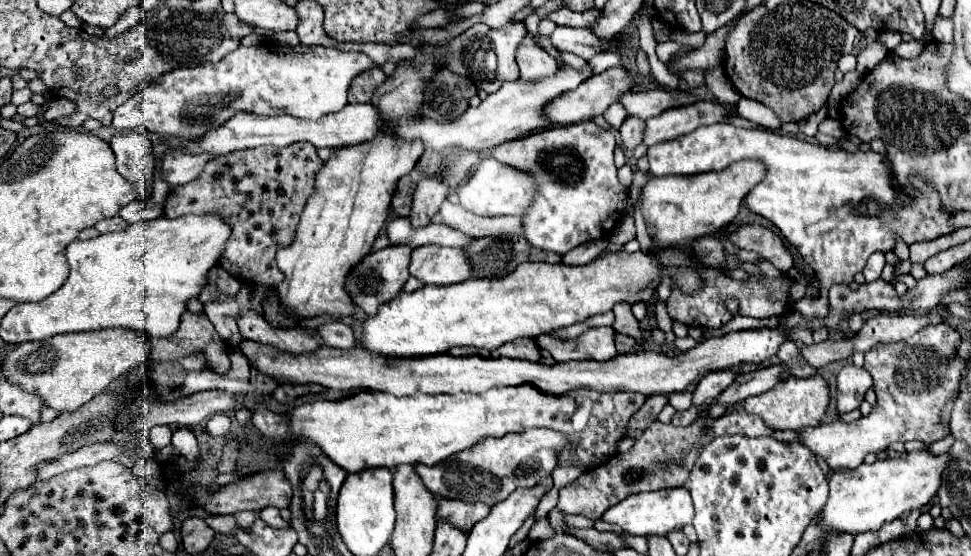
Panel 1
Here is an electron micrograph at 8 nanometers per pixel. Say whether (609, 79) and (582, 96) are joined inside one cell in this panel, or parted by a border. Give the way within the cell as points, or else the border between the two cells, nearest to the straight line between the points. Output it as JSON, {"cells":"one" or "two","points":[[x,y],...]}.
{"cells":"one","points":[[597,89]]}

